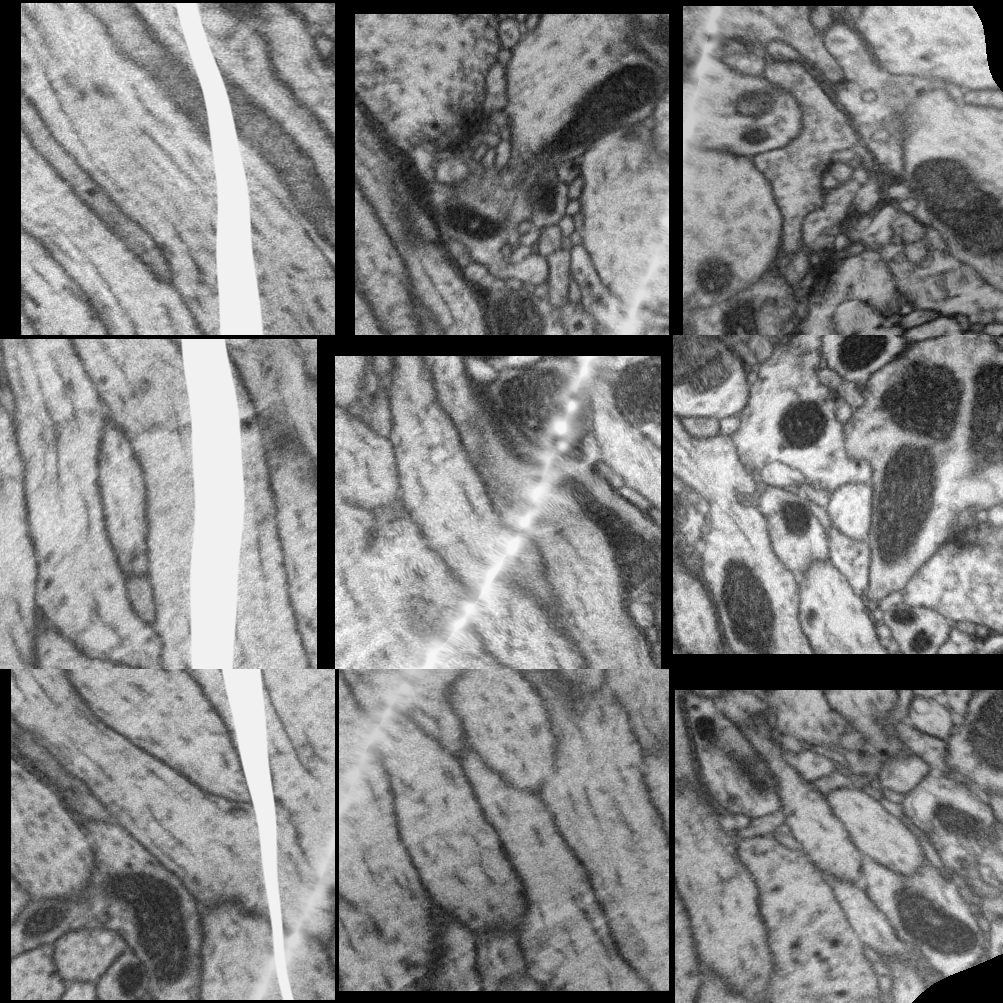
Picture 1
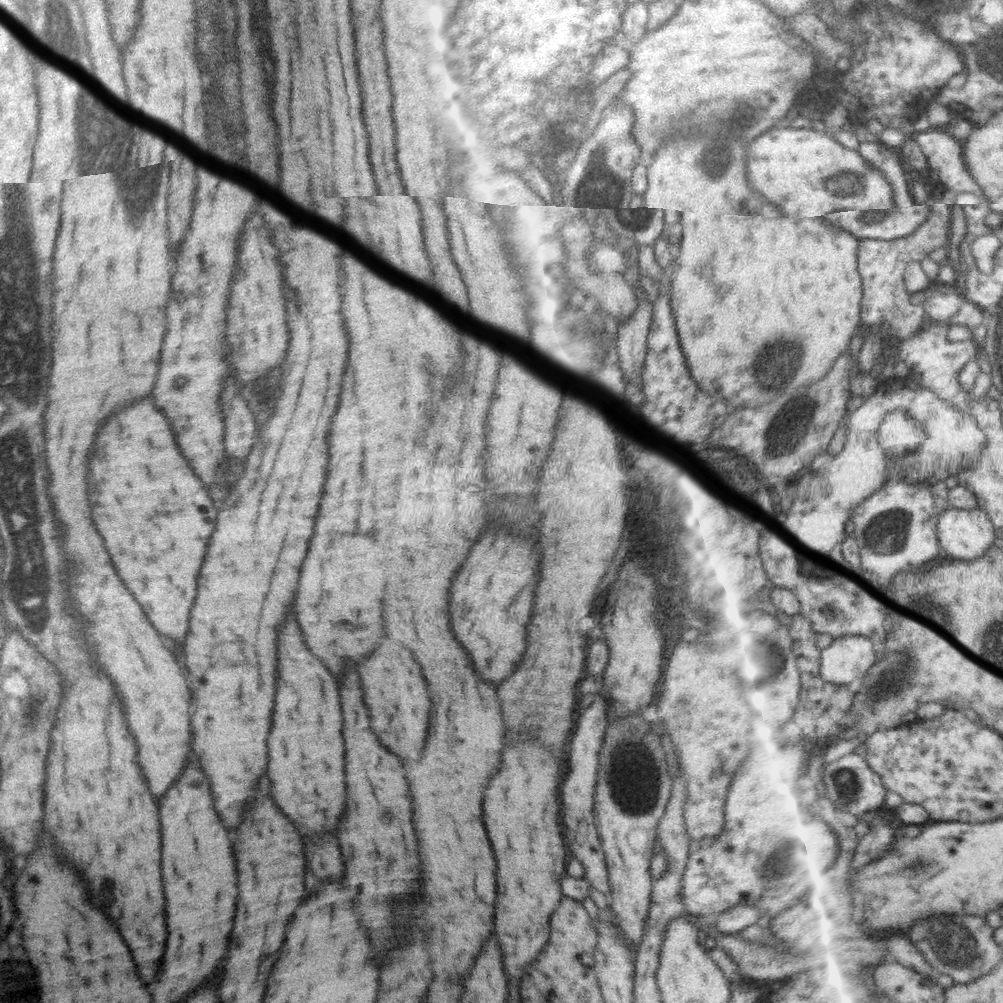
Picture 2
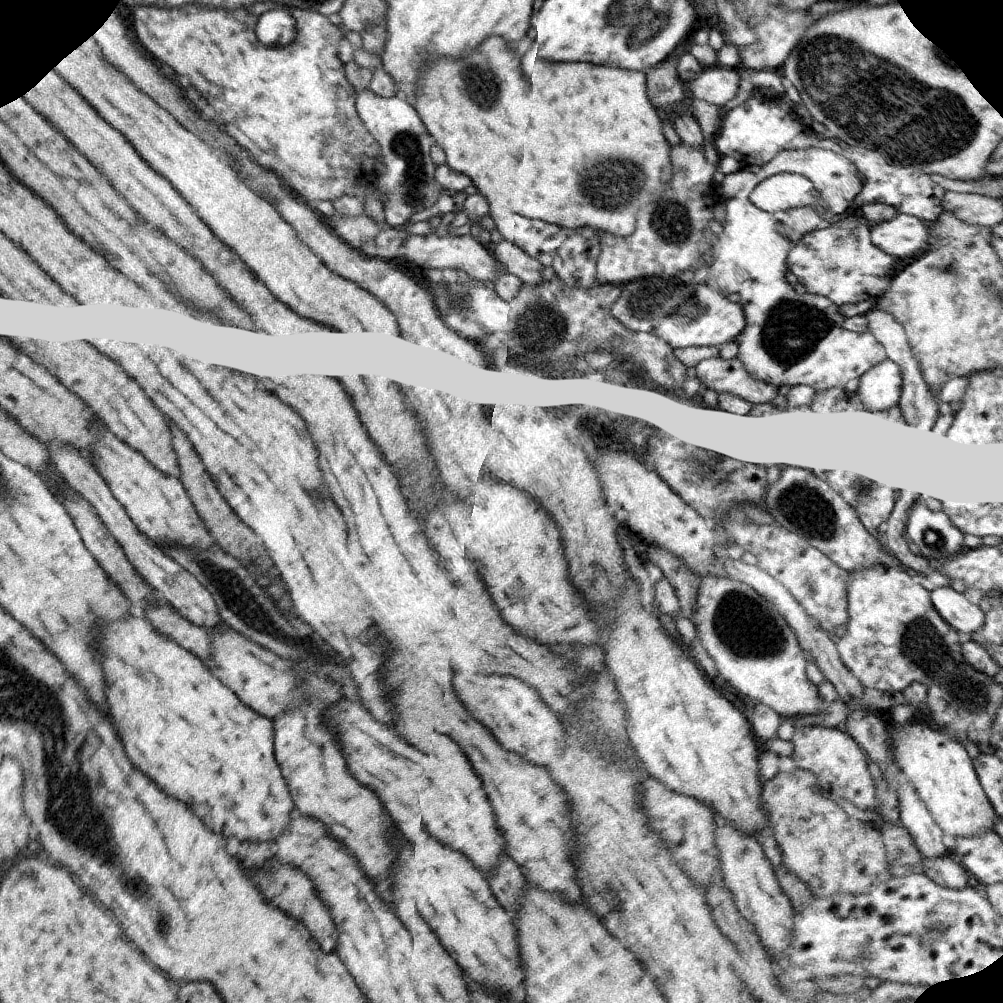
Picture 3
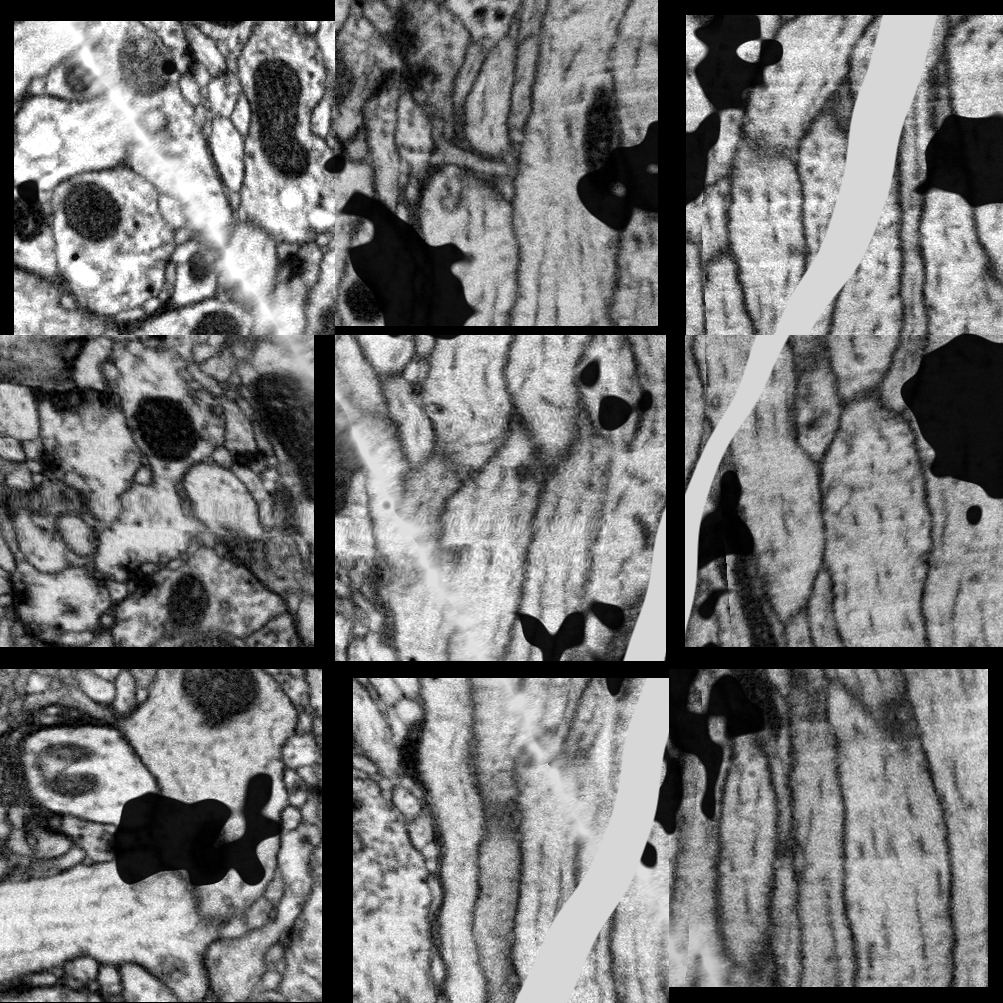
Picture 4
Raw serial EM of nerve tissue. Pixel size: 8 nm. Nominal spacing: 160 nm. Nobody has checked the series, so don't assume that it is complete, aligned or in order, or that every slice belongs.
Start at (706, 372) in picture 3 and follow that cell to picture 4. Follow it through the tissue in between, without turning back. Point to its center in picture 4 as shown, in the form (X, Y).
(240, 442)

